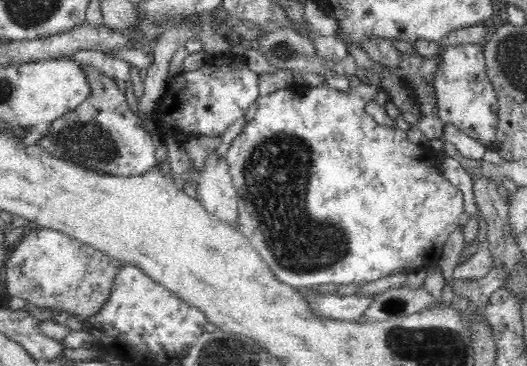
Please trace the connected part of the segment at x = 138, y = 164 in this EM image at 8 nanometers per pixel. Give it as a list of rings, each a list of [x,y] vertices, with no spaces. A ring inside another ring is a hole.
[[[84,66],[88,71],[87,77],[91,81],[91,94],[81,106],[78,106],[66,115],[51,122],[47,133],[37,141],[45,149],[49,149],[53,155],[63,157],[70,161],[85,165],[85,167],[99,169],[105,173],[113,173],[119,176],[137,176],[145,174],[149,169],[158,166],[155,158],[155,146],[151,141],[151,134],[143,129],[135,114],[129,109],[125,93],[117,88],[115,80],[108,76],[103,76],[91,67]]]

